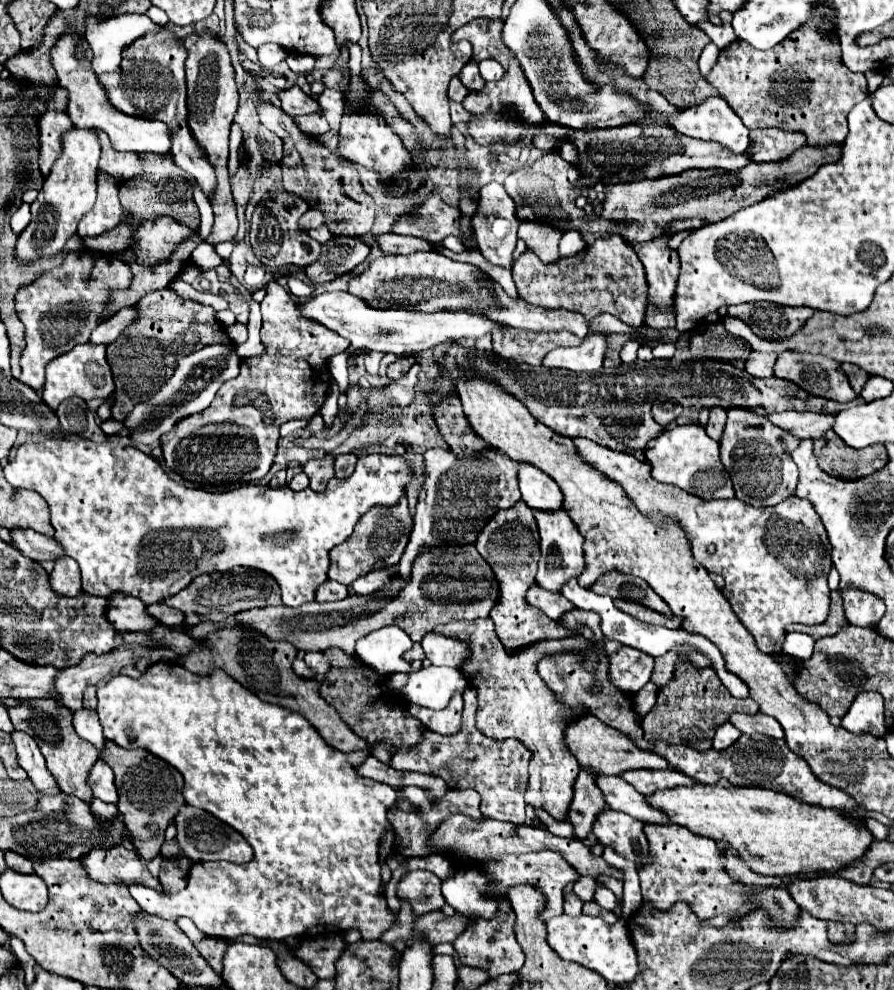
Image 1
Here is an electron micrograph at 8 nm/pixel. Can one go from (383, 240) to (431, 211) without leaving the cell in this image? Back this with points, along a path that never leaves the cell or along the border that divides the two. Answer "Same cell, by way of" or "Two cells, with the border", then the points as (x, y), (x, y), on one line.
Two cells, with the border (392, 232), (399, 235), (424, 237), (425, 239), (432, 241), (434, 244)

